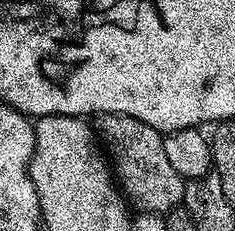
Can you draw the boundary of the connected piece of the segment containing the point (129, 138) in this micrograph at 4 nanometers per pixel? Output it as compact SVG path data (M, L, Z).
M109 112L103 113L95 121L94 128L106 149L118 187L133 209L163 214L183 201L186 181L166 159L164 136L161 132L146 126L146 122L138 122L138 118Z

